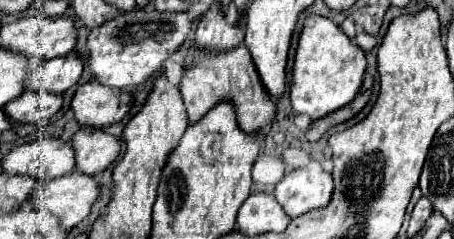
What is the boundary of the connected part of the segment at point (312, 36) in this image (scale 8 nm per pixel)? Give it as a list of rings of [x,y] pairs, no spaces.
[[[314,16],[314,24],[304,26],[296,62],[294,62],[294,86],[290,90],[292,110],[296,114],[308,114],[314,120],[348,106],[360,92],[366,72],[364,52],[350,40],[334,22],[322,16]]]

